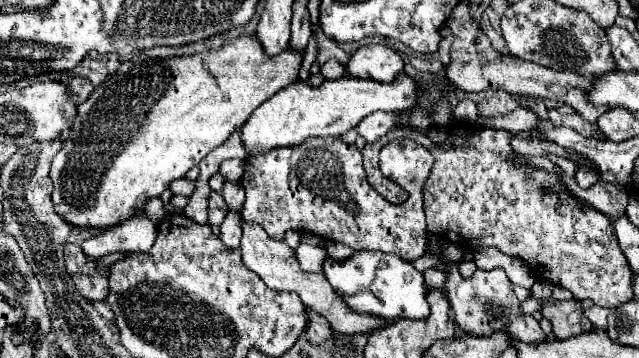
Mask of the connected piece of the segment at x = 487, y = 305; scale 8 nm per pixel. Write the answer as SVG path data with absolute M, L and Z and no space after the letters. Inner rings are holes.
M428 252L432 258L440 260L442 264L446 264L446 292L452 304L452 314L454 314L454 322L456 326L470 336L492 336L496 332L510 332L512 338L524 340L524 342L540 342L544 340L544 332L538 324L538 320L534 320L532 316L526 316L522 312L520 300L516 298L516 294L512 292L512 284L506 276L506 272L502 268L494 268L494 270L476 270L470 278L462 278L458 272L458 266L452 264L452 260L444 260L444 256L436 256L434 252Z

